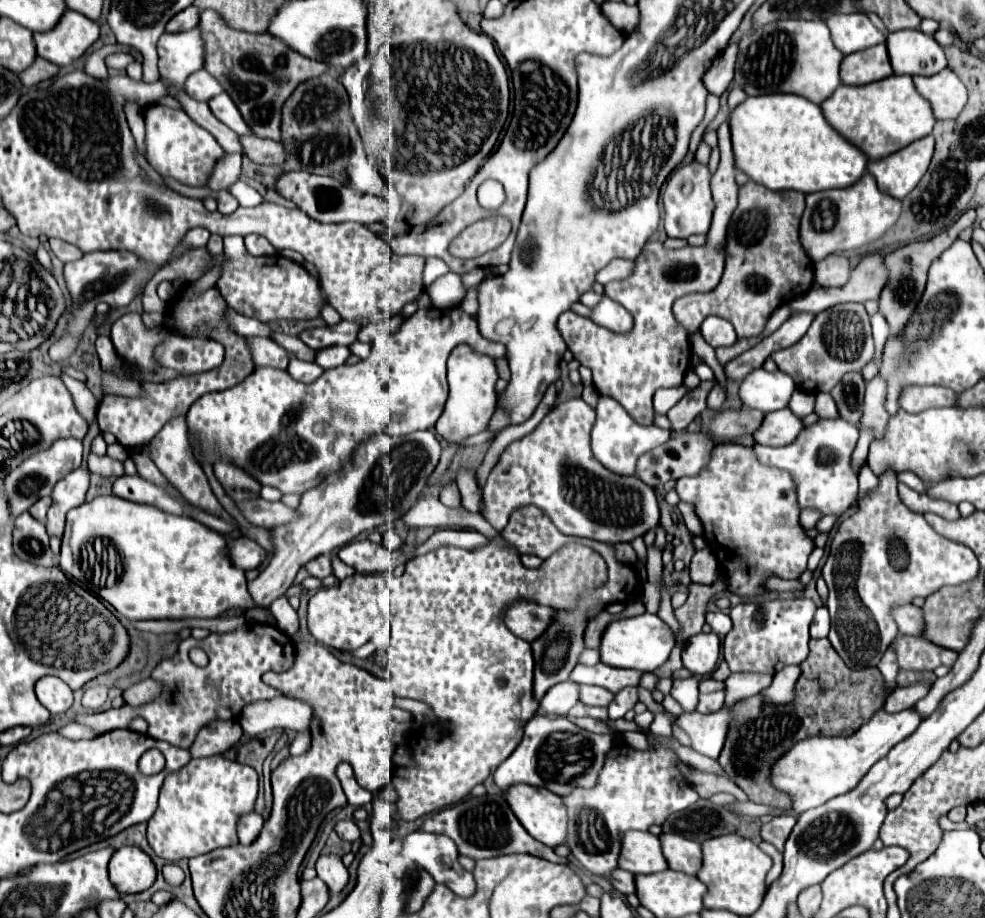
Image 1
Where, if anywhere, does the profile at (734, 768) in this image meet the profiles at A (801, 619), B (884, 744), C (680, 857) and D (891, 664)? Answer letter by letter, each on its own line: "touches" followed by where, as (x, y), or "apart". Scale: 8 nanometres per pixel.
A: touches (808, 652)
B: touches (806, 738)
C: apart
D: touches (883, 678)

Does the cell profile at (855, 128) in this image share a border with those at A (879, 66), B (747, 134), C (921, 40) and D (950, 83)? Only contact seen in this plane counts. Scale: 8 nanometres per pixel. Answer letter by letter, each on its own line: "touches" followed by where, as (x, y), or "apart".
A: touches (867, 83)
B: touches (842, 134)
C: touches (902, 74)
D: touches (923, 98)

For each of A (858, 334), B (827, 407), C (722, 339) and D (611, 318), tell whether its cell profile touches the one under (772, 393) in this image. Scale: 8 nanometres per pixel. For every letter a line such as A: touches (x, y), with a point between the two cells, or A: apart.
A: touches (789, 376)
B: apart
C: apart
D: apart

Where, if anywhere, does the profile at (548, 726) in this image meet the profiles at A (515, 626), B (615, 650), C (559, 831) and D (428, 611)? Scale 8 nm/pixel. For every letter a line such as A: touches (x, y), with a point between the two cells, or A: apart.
A: apart
B: apart
C: touches (533, 786)
D: touches (515, 747)

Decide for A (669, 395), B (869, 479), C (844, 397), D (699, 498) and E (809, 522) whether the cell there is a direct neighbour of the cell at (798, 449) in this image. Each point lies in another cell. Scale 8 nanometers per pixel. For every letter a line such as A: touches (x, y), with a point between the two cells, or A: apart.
A: apart
B: touches (858, 486)
C: touches (847, 421)
D: touches (780, 469)
E: touches (814, 509)

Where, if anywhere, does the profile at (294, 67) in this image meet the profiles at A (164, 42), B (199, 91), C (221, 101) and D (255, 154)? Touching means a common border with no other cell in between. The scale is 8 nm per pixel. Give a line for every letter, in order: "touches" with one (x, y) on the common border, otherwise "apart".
A: touches (203, 45)
B: touches (215, 78)
C: touches (239, 111)
D: touches (265, 138)

